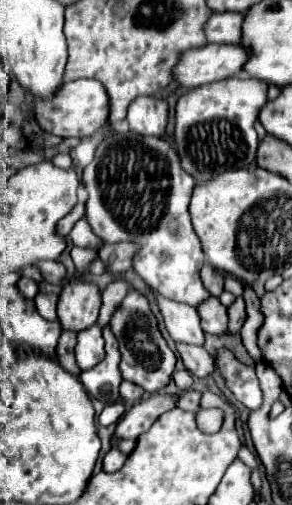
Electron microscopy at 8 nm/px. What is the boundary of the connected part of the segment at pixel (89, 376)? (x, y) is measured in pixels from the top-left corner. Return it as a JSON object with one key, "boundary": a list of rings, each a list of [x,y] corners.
{"boundary":[[[110,325],[102,327],[102,333],[104,333],[104,341],[106,341],[106,359],[102,363],[98,363],[98,367],[92,367],[90,371],[84,371],[80,375],[80,381],[86,387],[86,391],[90,395],[94,395],[96,399],[102,399],[100,395],[118,395],[118,387],[122,383],[122,377],[118,371],[120,351],[118,351],[116,337],[114,337]]]}

